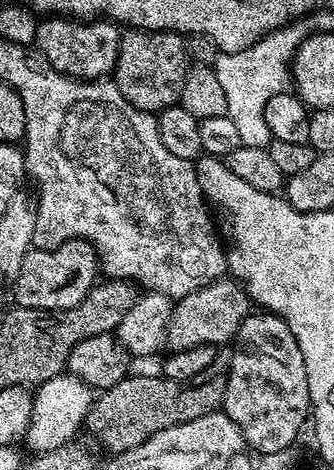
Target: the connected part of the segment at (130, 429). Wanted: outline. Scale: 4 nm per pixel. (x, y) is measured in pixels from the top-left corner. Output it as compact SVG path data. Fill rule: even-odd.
M215 352L214 361L196 375L196 379L177 381L161 375L134 377L127 375L114 386L101 390L85 419L85 428L110 453L128 451L144 439L162 431L164 427L176 427L176 423L188 423L188 419L200 419L200 415L216 413L222 409L224 391L228 387L230 353Z

